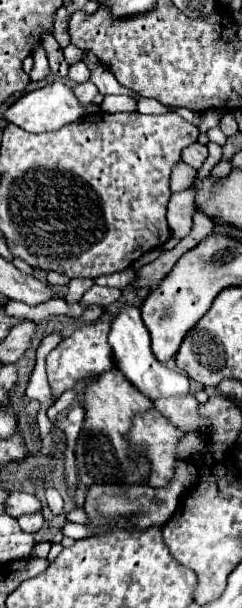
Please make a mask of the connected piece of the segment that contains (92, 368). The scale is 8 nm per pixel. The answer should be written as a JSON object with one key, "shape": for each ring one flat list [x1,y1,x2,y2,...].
{"shape":[[103,312,93,324,81,326,69,338,61,340,59,346,47,356,47,376,55,398,59,398,65,390,75,386,79,380,99,376,115,366,111,346,107,344,107,334,109,334,109,314]]}

